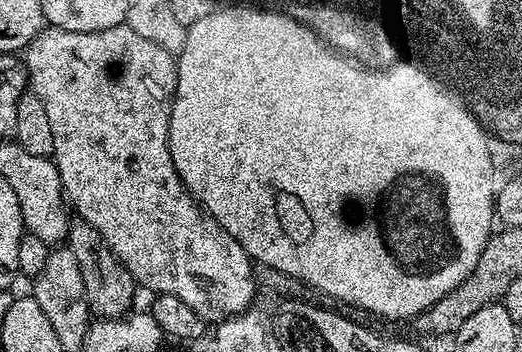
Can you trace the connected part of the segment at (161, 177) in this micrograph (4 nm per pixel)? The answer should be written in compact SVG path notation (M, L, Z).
M121 23L115 28L89 34L77 34L50 26L44 27L43 31L27 45L25 63L30 91L34 92L37 98L41 98L41 103L45 106L45 115L49 117L49 126L53 129L53 150L55 151L53 159L59 171L64 197L73 209L74 215L82 223L93 226L93 230L97 230L97 234L105 238L109 250L127 267L136 285L143 287L144 284L151 294L164 292L181 298L181 302L185 302L185 306L194 310L204 322L211 322L211 320L222 322L230 316L240 316L243 312L248 311L254 305L251 303L254 302L255 291L257 291L251 257L214 218L203 211L195 197L181 182L173 166L173 158L169 150L169 122L171 121L171 102L174 97L175 83L179 81L176 57L170 52L161 50L161 46L153 46L153 42L141 38L141 34L127 27L126 23Z

